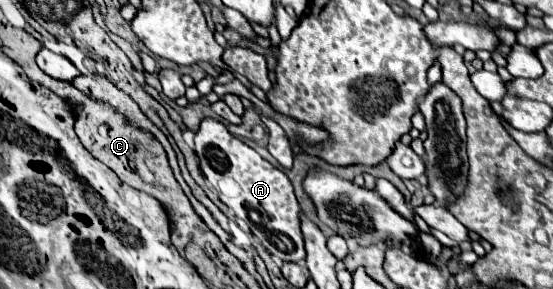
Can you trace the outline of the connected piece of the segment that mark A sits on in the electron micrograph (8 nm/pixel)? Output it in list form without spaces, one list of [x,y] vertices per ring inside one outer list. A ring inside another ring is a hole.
[[[212,117],[202,119],[200,129],[196,131],[196,137],[194,137],[194,145],[196,145],[196,155],[200,159],[200,169],[206,175],[208,183],[216,189],[220,201],[226,203],[234,213],[236,213],[236,203],[244,205],[246,223],[250,225],[252,233],[256,237],[260,237],[262,245],[268,249],[268,253],[280,257],[282,261],[300,261],[300,259],[304,259],[304,239],[302,239],[302,231],[300,231],[300,205],[296,201],[292,183],[286,177],[286,173],[282,169],[274,167],[272,163],[268,163],[266,159],[262,159],[252,147],[248,147],[238,137],[234,137],[222,121],[212,119]]]

